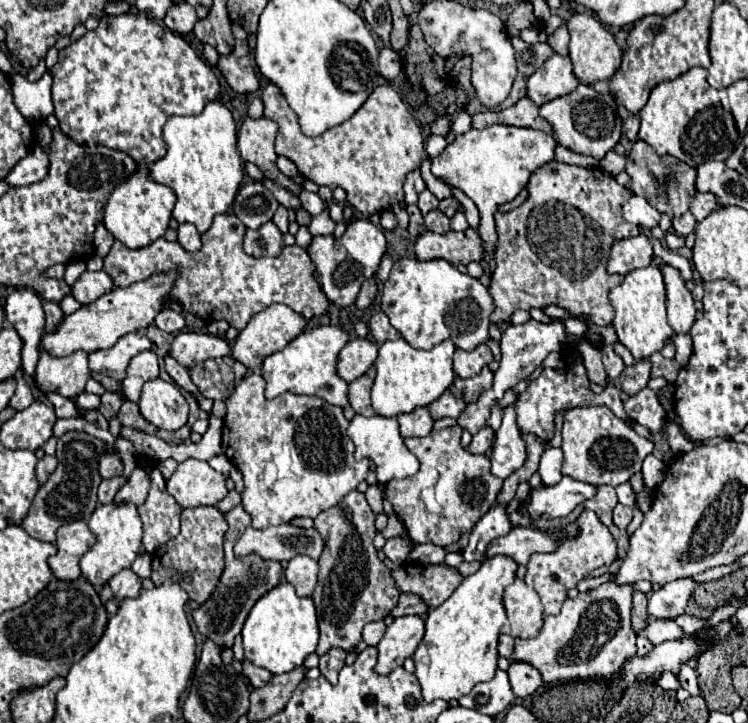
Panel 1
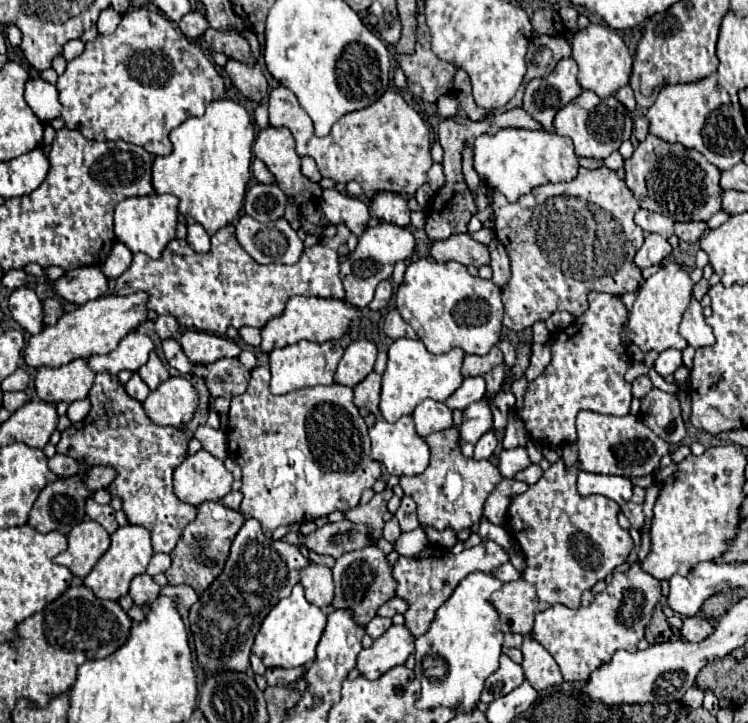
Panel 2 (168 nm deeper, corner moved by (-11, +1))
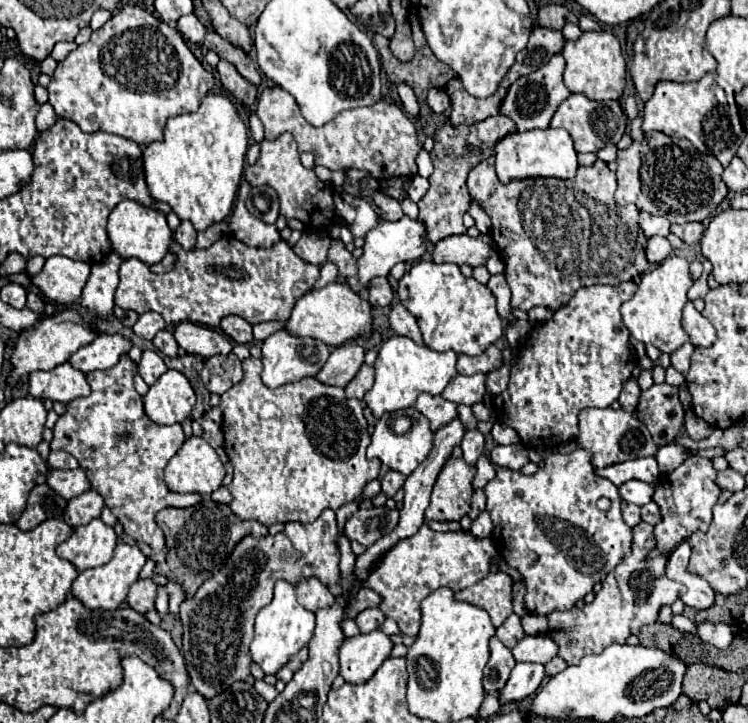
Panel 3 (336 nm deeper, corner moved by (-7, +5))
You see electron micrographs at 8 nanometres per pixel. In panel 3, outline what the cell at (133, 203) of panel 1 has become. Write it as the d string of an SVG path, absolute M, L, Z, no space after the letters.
M123 199L111 211L109 223L107 223L107 233L109 233L109 239L111 239L113 251L117 251L123 259L137 257L137 259L141 259L149 265L159 263L165 257L169 243L171 243L171 237L173 237L169 225L167 225L165 213L161 213L155 207L145 207L137 201L131 201L131 199Z

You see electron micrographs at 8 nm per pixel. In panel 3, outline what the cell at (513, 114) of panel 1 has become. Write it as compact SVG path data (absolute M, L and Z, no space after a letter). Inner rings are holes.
M495 115L495 117L489 117L485 121L479 121L479 123L473 123L473 125L459 125L455 127L453 123L443 123L441 129L435 133L435 147L431 151L431 159L433 159L433 165L435 165L435 171L433 175L429 177L429 191L427 195L419 201L419 221L425 225L427 229L427 239L431 243L437 243L449 235L459 235L459 233L467 233L467 227L463 225L463 215L469 211L469 203L471 203L471 195L467 191L467 185L465 185L465 179L467 179L467 173L483 159L491 157L495 151L493 151L493 145L509 135L509 133L515 133L517 127L515 127L515 121L509 117L509 115ZM445 145L451 145L453 149L459 149L453 153L453 157L445 157L443 155L443 147Z

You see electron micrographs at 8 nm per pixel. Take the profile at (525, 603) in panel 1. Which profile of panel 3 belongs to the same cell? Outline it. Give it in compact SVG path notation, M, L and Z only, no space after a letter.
M493 571L483 581L461 589L455 599L485 609L491 623L499 627L513 613L513 579L507 573Z

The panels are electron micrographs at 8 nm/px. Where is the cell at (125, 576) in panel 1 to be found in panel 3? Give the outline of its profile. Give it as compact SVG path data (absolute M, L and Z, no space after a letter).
M137 579L127 595L127 603L131 609L135 609L137 613L145 613L155 609L155 595L157 595L157 583L153 583L151 579Z

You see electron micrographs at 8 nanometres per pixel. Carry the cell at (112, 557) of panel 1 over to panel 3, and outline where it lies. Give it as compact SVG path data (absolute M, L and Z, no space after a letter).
M117 543L111 561L101 565L101 567L95 567L95 569L81 571L79 577L73 581L71 593L77 599L81 599L83 605L89 609L117 609L127 599L127 591L137 581L139 571L145 565L145 561L147 561L147 557L137 545Z

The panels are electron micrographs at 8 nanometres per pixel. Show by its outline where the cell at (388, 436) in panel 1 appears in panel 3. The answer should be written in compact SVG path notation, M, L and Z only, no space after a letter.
M413 407L385 413L371 435L371 445L367 447L367 457L377 457L383 465L403 475L411 475L431 453L433 447L433 431L429 429L429 421Z

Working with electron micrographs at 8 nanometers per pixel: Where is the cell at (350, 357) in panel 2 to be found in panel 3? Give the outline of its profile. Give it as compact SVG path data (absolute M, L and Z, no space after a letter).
M343 343L335 347L323 365L323 369L317 373L317 379L325 385L337 385L345 387L363 365L365 349L355 343Z

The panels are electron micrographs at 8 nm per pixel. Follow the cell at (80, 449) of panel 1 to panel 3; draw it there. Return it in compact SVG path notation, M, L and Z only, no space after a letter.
M37 485L27 499L27 509L17 521L17 527L23 531L35 529L39 523L47 519L63 519L63 511L67 507L67 499L61 495L55 495L51 487L47 485Z

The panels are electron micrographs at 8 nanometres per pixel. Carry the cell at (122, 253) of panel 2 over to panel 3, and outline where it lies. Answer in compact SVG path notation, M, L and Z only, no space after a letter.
M115 251L109 253L101 263L91 267L91 275L81 295L81 305L95 315L111 317L113 315L113 295L119 283L119 267L123 257Z

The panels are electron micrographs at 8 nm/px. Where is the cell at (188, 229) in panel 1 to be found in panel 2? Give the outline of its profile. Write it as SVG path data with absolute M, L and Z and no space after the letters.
M199 223L187 227L187 243L197 253L207 253L209 251L209 235L207 235L207 231Z

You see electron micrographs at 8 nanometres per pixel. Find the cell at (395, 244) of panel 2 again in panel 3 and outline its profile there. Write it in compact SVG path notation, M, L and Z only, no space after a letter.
M403 217L395 223L391 221L381 221L377 227L373 227L365 235L365 245L363 245L363 255L357 259L359 271L355 277L345 279L345 285L349 285L355 293L363 293L369 287L369 281L377 275L389 275L395 263L399 261L417 261L425 253L425 227L419 221L413 221L409 217Z

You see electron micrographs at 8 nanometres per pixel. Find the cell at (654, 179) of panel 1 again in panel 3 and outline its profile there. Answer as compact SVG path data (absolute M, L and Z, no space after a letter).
M659 131L645 133L641 143L633 141L627 149L617 151L617 165L615 201L619 205L635 203L641 211L663 215L671 223L707 223L705 219L711 219L727 197L727 185L721 179L721 163L713 155L697 151L681 137L669 137Z

